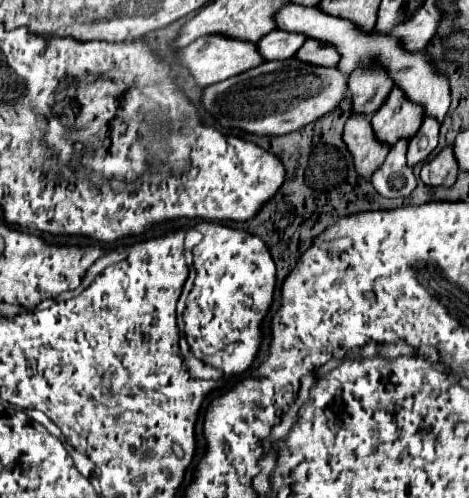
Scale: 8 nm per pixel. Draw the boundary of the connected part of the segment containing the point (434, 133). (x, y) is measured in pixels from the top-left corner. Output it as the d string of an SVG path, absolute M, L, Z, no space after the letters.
M423 120L417 136L409 142L407 164L413 168L415 164L423 162L437 148L437 140L439 140L439 124L433 124L433 120Z

